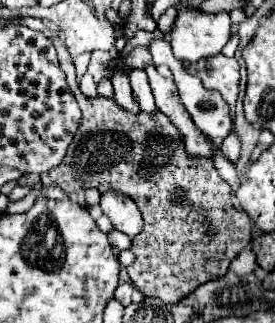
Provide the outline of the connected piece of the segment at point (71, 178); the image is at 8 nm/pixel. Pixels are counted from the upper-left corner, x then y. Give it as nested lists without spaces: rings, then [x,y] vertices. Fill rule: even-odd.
[[[19,17],[16,24],[29,27],[44,33],[53,40],[57,51],[57,57],[61,62],[63,72],[67,74],[67,82],[71,86],[71,92],[75,94],[79,108],[83,112],[81,126],[73,138],[73,144],[69,146],[63,162],[41,174],[43,186],[61,186],[65,196],[77,194],[87,188],[97,188],[99,192],[105,190],[119,190],[135,200],[143,214],[143,232],[133,238],[131,252],[135,254],[135,262],[127,268],[131,282],[149,298],[161,298],[167,304],[175,304],[181,298],[185,298],[189,292],[193,292],[199,284],[209,282],[213,278],[219,278],[227,272],[229,262],[247,246],[251,244],[251,220],[245,212],[239,210],[227,210],[227,192],[229,184],[217,174],[213,162],[209,158],[191,158],[183,146],[183,134],[171,126],[171,120],[163,112],[147,114],[131,114],[123,110],[115,98],[105,98],[105,96],[95,96],[95,98],[85,98],[79,96],[79,88],[75,82],[75,68],[71,62],[71,56],[67,52],[65,41],[59,29],[52,22],[44,22],[34,17]],[[207,222],[215,222],[219,226],[219,234],[215,238],[203,238],[203,226]]]

